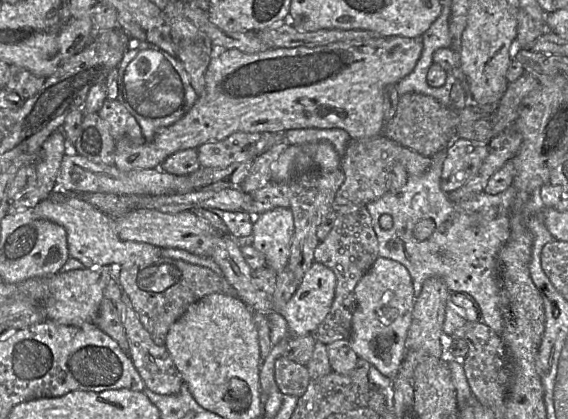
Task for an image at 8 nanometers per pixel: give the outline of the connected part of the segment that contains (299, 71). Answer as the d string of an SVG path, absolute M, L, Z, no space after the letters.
M377 37L366 40L352 40L345 42L334 42L316 47L294 47L294 48L273 48L259 53L245 53L238 49L220 49L211 58L210 63L205 73L205 89L198 96L195 104L191 109L174 124L161 128L157 131L151 141L145 141L143 144L136 144L132 140L124 137L120 138L115 143L115 161L114 165L121 171L144 170L159 168L160 165L169 156L178 151L186 149L197 149L207 143L216 143L224 140L228 136L236 132L257 133L285 133L292 129L317 128L317 129L343 129L350 135L351 139L372 138L382 134L384 126L384 89L389 85L396 85L400 80L410 74L416 66L418 59L421 56L423 43L421 37Z

